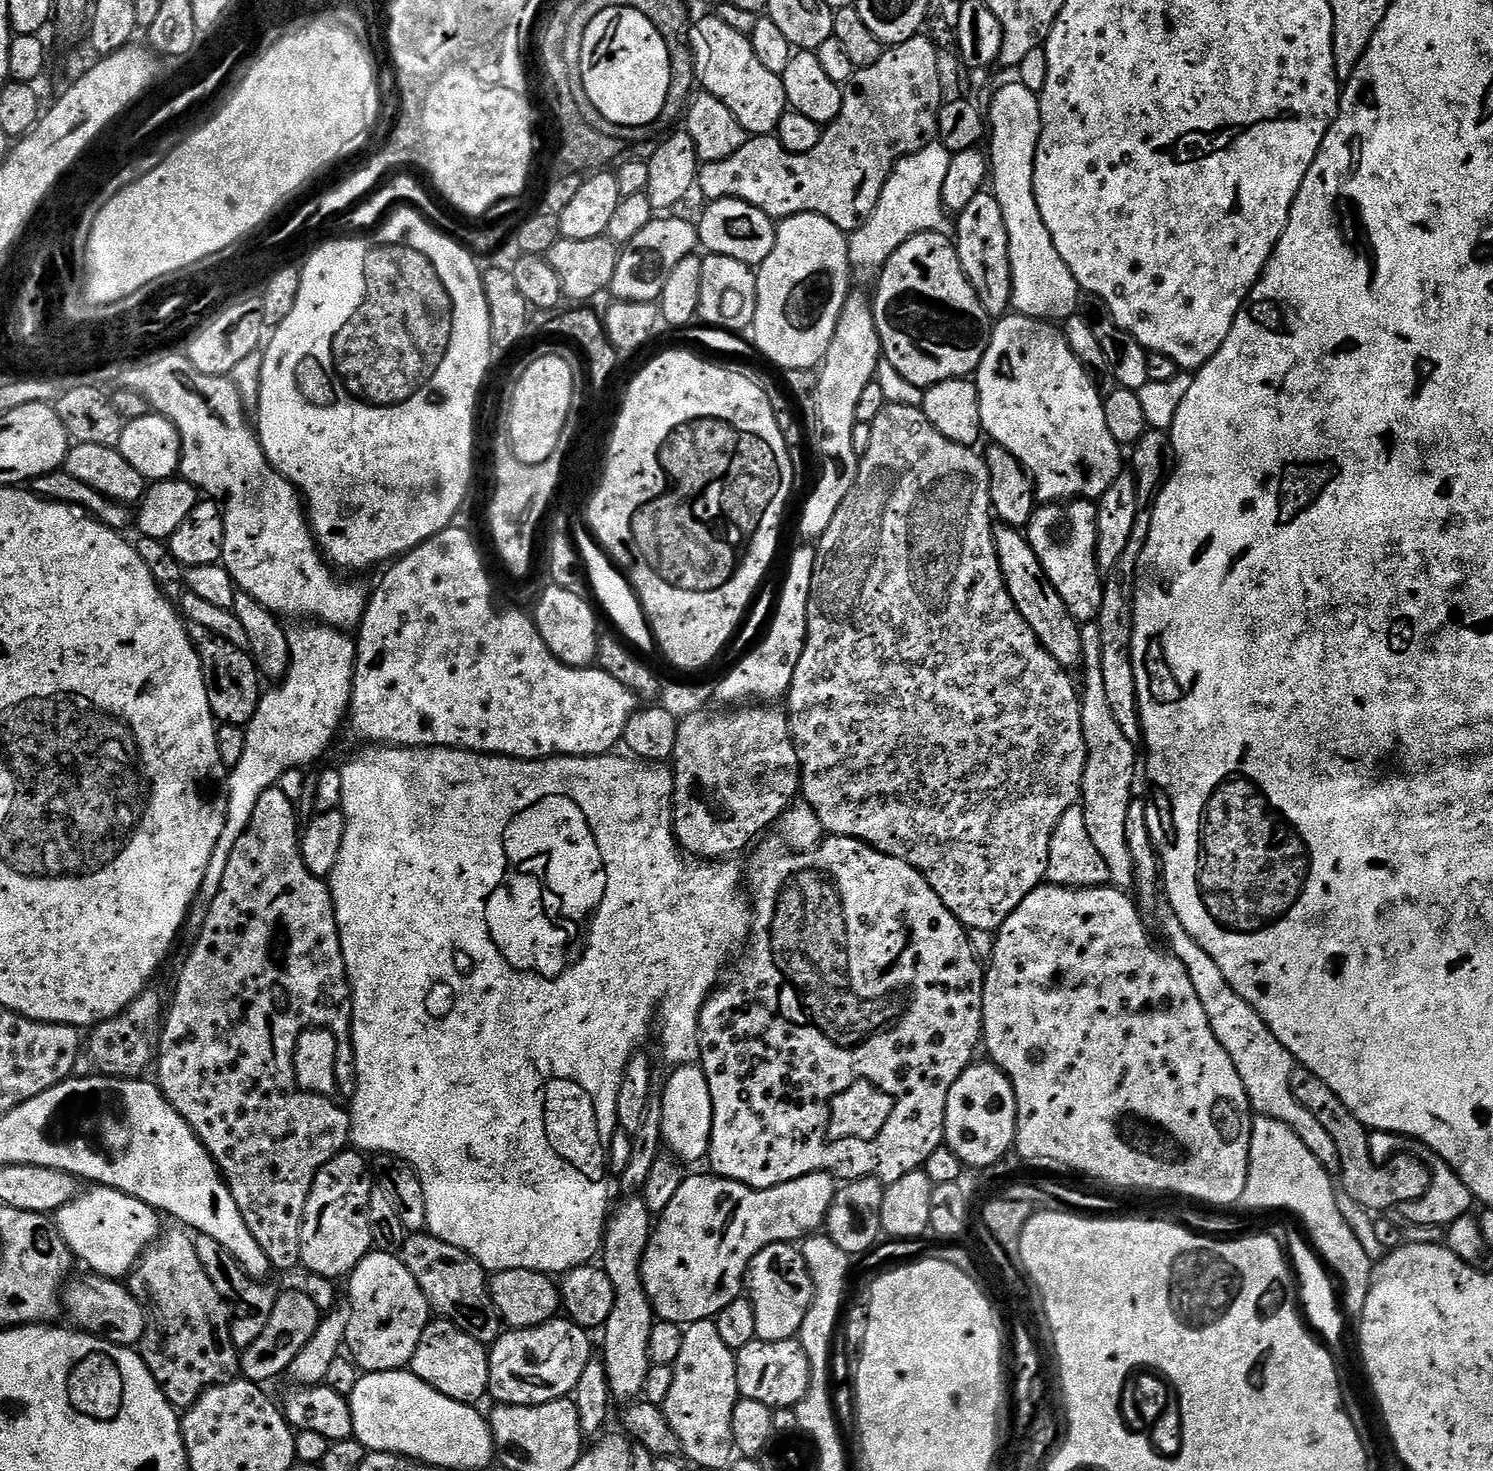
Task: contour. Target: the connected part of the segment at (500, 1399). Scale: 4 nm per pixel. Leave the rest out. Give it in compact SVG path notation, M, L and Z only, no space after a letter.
M557 1318L555 1320L548 1320L542 1326L537 1328L517 1328L515 1330L501 1331L500 1336L493 1344L490 1345L488 1354L488 1361L490 1362L490 1382L488 1383L488 1396L495 1401L496 1404L513 1404L518 1406L521 1410L531 1410L536 1408L539 1404L546 1402L554 1402L555 1400L562 1400L571 1397L572 1391L578 1386L578 1378L582 1378L582 1370L586 1370L586 1366L594 1359L594 1352L592 1352L592 1340L589 1329L578 1326L572 1320L567 1318Z

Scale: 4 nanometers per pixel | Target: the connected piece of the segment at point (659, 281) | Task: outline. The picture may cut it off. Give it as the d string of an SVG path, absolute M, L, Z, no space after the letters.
M668 214L665 220L654 218L646 230L641 230L628 244L623 245L620 257L614 270L611 295L616 300L626 302L656 302L664 293L666 278L682 262L682 258L693 255L698 248L698 228L688 220L679 220L678 217Z

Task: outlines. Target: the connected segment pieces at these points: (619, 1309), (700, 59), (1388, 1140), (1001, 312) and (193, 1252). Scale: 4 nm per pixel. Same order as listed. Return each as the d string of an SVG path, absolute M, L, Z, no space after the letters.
M624 1198L620 1205L611 1209L604 1229L602 1267L614 1285L614 1310L604 1324L604 1353L602 1359L608 1385L617 1401L632 1402L643 1393L648 1377L650 1330L654 1323L652 1304L642 1282L642 1258L646 1254L648 1239L652 1237L654 1216L648 1212L640 1198Z
M708 14L691 25L692 52L695 60L695 79L699 87L709 92L752 136L770 136L788 108L784 81L774 75L754 54L751 39L738 30L730 30L715 14Z
M1372 1132L1368 1141L1370 1142L1370 1158L1374 1158L1376 1164L1384 1166L1393 1158L1399 1157L1401 1154L1407 1154L1417 1164L1426 1169L1427 1175L1428 1172L1432 1175L1432 1181L1430 1179L1427 1181L1426 1190L1417 1200L1411 1200L1399 1207L1402 1214L1407 1218L1409 1225L1441 1224L1441 1226L1447 1226L1473 1211L1474 1197L1472 1191L1460 1181L1458 1174L1445 1160L1438 1158L1438 1154L1434 1154L1430 1150L1430 1146L1412 1140L1409 1136L1400 1136L1397 1132Z
M991 191L979 192L970 202L970 206L966 206L966 210L962 210L955 217L954 243L958 258L962 262L962 270L974 286L989 316L1003 318L1009 315L1012 308L1012 271L1008 239L1006 226L1002 222L1002 206L998 206Z
M175 1227L169 1232L167 1229L140 1257L126 1283L146 1314L146 1330L138 1345L140 1357L146 1362L154 1382L158 1382L162 1394L166 1394L172 1407L187 1410L194 1406L194 1402L198 1402L206 1389L229 1384L240 1376L241 1349L236 1348L232 1341L230 1305L222 1298L222 1294L218 1294L214 1282L210 1282L202 1266L202 1258L198 1258L195 1239L183 1227Z

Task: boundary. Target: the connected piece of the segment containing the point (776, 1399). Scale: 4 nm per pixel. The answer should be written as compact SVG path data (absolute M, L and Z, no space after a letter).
M799 1339L786 1342L751 1340L747 1346L736 1352L736 1377L741 1397L762 1402L773 1410L795 1409L806 1398L810 1386L810 1362L806 1350L802 1350Z

